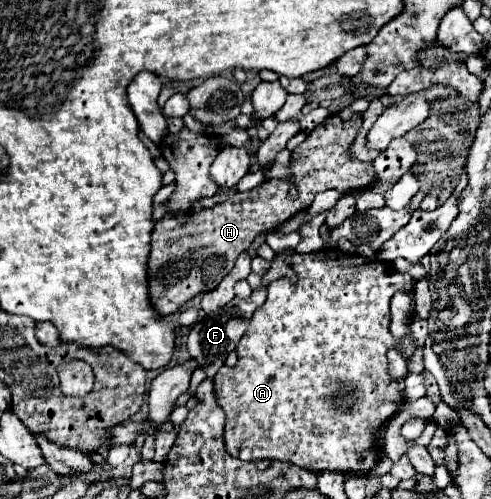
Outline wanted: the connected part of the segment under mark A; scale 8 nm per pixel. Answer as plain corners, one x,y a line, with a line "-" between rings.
320,249
316,253
306,253
298,255
294,253
290,257
290,267
296,271
298,281
292,283
286,277
280,277
268,285
268,297
262,307
254,311
254,317
250,319
250,325
246,329
246,335
236,347
238,353
238,363
234,367
222,367
216,377
214,377
214,391
218,397
218,405
226,413
226,431
224,431
224,441
226,441
226,451
232,457
238,457
242,461
254,461
254,459
278,459
278,461
290,461
298,467
310,469
310,471
362,471
366,473
368,469
374,467
372,461
362,461
362,451
372,449
372,433
378,429
382,423
386,423
402,405
402,389
404,383
394,383
388,375
388,359
386,351
394,345
394,337
388,329
390,325
390,297
400,291
400,289
410,289
412,287
412,277
410,275
400,275
394,271
390,263
384,261
368,261
368,259
354,259
346,261
348,257
340,253
338,249

